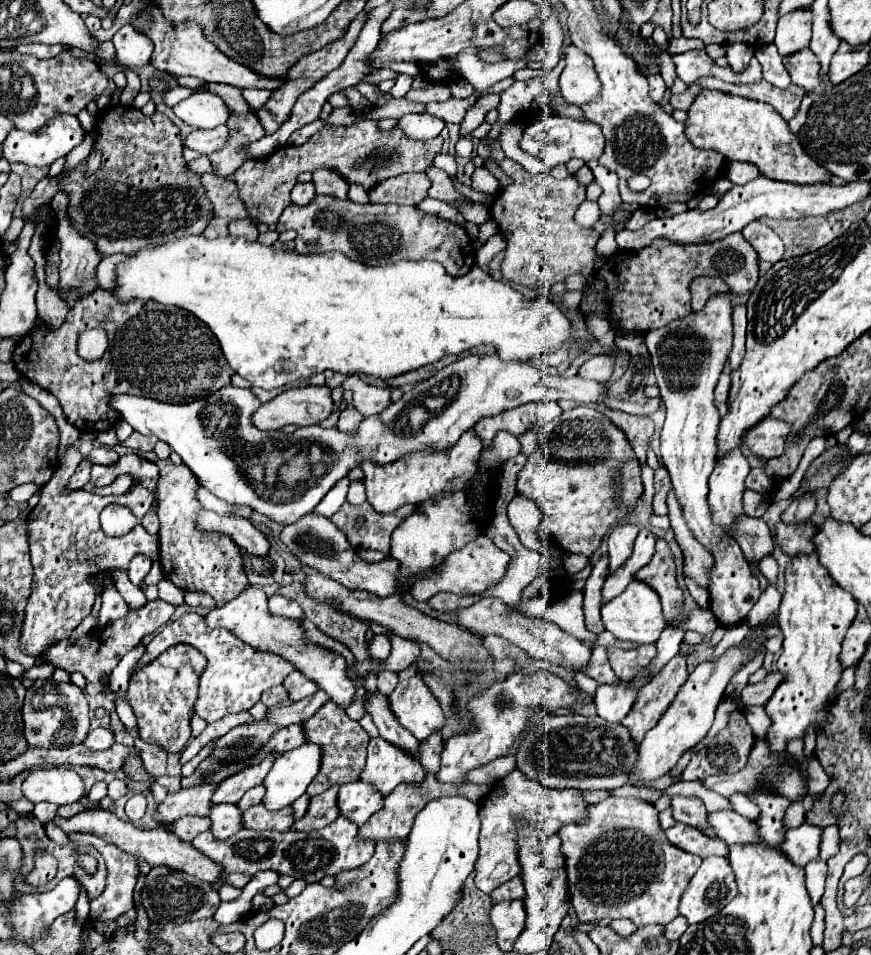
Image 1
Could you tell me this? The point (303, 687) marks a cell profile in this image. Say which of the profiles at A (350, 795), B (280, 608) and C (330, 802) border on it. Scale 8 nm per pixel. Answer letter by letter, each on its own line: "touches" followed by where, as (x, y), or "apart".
A: apart
B: apart
C: apart

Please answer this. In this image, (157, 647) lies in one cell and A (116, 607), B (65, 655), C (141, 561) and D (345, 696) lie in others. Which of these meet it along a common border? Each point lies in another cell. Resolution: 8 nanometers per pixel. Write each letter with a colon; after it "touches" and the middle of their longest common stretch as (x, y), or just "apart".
A: apart
B: touches (162, 626)
C: apart
D: touches (250, 644)

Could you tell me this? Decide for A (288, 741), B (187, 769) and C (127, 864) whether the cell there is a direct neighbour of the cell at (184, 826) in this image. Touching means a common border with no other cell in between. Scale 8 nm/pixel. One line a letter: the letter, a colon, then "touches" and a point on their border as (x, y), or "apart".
A: apart
B: apart
C: apart

